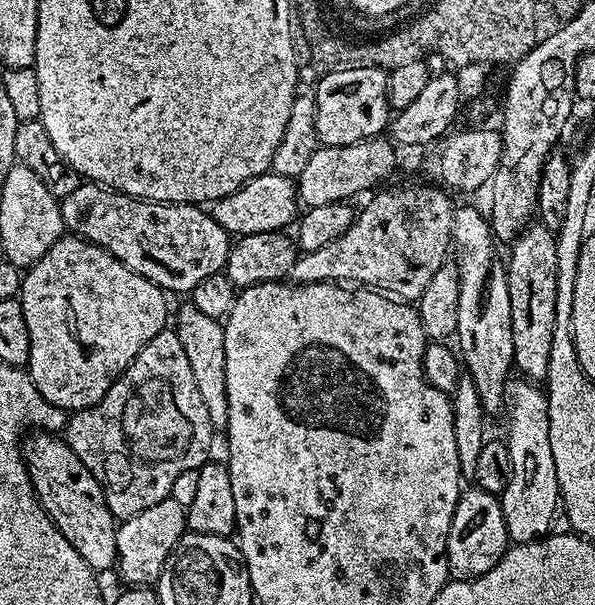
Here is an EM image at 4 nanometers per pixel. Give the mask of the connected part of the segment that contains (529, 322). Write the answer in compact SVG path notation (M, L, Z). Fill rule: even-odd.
M532 223L510 242L511 254L506 254L505 264L507 266L507 282L509 283L509 315L513 315L513 351L515 352L515 369L518 370L526 380L536 383L542 382L549 371L549 355L553 351L553 327L557 327L557 279L559 278L559 243L556 234L548 231L542 223Z

